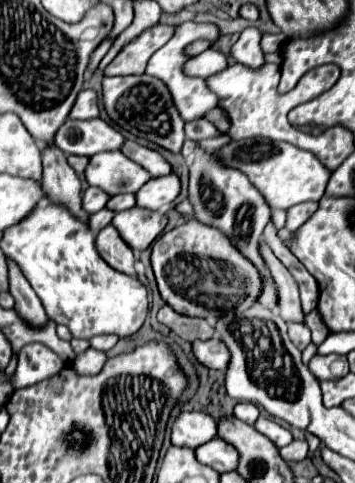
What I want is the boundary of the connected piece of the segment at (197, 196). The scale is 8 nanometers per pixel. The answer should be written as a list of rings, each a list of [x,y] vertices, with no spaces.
[[[196,149],[194,163],[190,165],[188,199],[194,207],[194,217],[200,223],[216,227],[224,235],[228,235],[232,245],[260,271],[262,291],[256,301],[260,305],[272,309],[278,305],[278,291],[276,291],[276,285],[274,285],[270,273],[266,271],[266,263],[260,255],[260,237],[262,237],[264,227],[270,221],[270,207],[264,205],[264,199],[260,199],[260,193],[252,189],[248,179],[244,179],[244,175],[240,175],[240,171],[232,171],[230,167],[220,167],[220,163],[212,163],[212,159],[208,159],[208,155],[210,155],[210,151]]]

